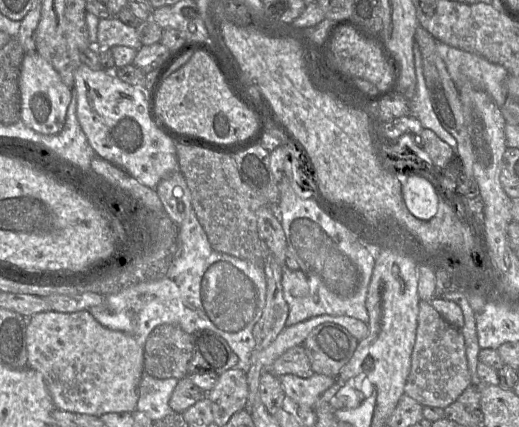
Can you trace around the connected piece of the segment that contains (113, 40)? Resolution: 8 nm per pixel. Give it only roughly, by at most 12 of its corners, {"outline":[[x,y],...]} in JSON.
{"outline":[[100,19],[99,48],[142,47],[135,27]]}

